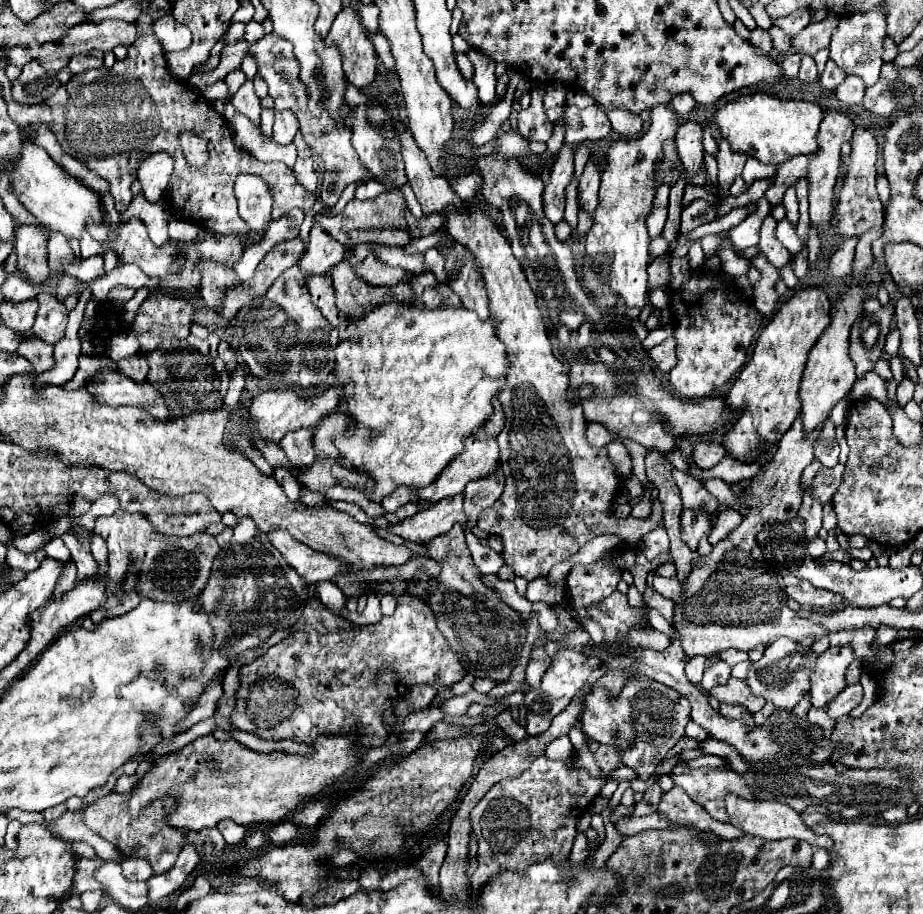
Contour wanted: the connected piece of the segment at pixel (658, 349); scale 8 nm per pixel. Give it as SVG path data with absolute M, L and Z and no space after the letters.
M673 336L650 350L650 358L656 362L658 370L668 374L677 363L676 344Z

